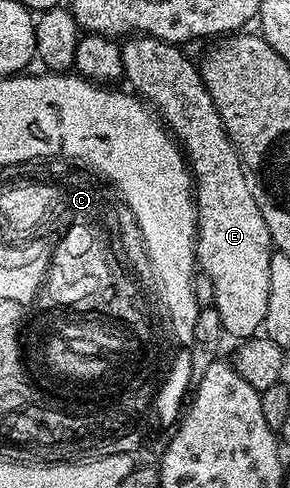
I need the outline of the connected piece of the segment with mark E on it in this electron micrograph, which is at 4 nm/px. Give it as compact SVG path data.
M150 35L126 38L121 43L124 78L150 108L159 112L187 156L195 180L199 220L197 265L213 282L211 303L223 321L226 336L244 341L262 330L267 317L273 238L259 213L249 176L225 132L215 101L211 101L211 93L203 85L198 64L181 51L184 50L178 44L152 39Z

